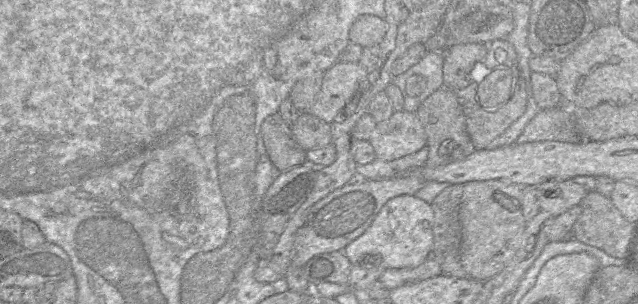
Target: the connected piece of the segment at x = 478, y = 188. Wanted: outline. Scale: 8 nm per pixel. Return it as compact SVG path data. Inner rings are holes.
M502 180L463 185L459 207L460 262L470 278L485 281L499 273L523 243L526 221L522 213L524 187Z

